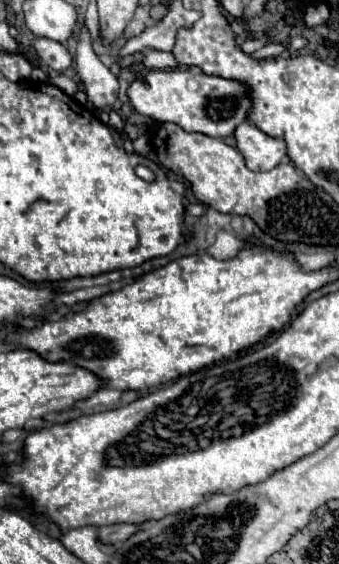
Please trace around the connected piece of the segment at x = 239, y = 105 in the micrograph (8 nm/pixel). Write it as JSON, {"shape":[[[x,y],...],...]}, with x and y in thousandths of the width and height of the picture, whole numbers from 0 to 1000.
{"shape":[[[451,122],[422,140],[404,140],[381,151],[375,172],[410,204],[469,218],[499,215],[558,236],[599,236],[617,243],[687,239],[693,225],[729,211],[735,193],[723,151],[652,137],[563,129],[563,122]]]}

